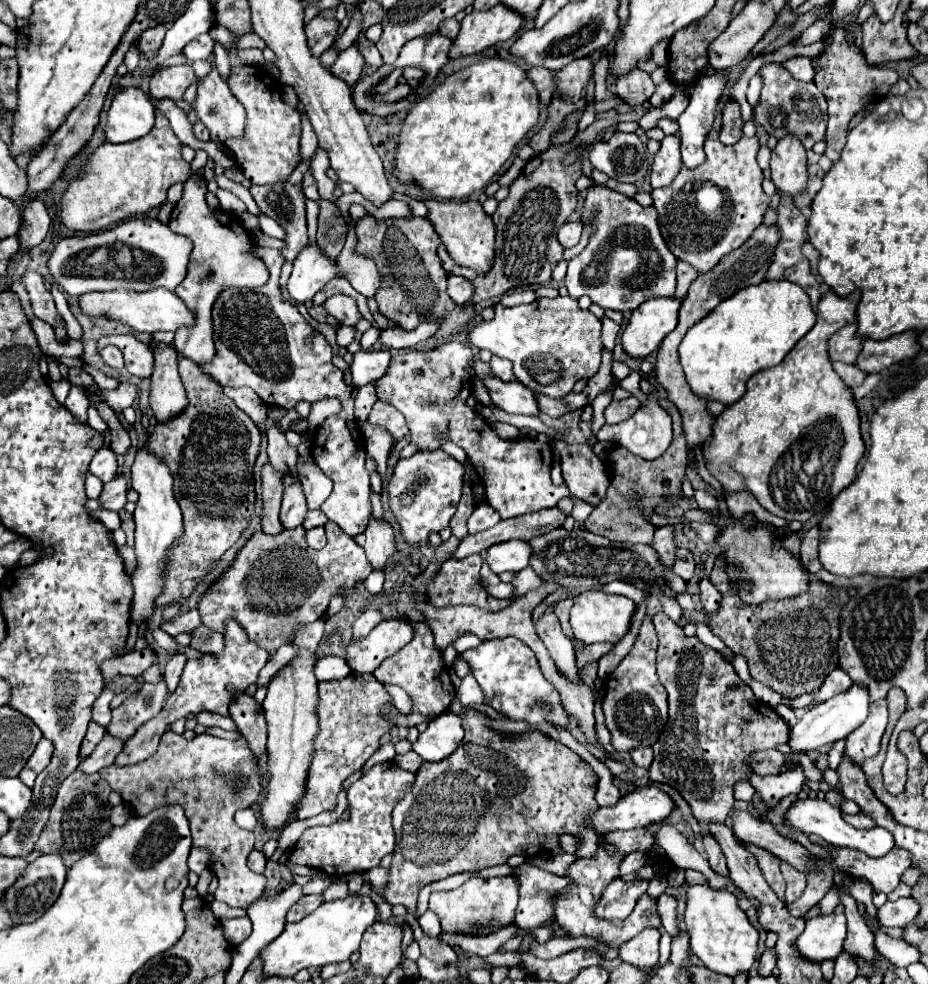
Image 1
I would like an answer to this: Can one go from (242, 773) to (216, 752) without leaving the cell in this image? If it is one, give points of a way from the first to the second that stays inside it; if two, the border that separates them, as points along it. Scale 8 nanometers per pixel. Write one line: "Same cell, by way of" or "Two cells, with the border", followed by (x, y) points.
Same cell, by way of (228, 762)

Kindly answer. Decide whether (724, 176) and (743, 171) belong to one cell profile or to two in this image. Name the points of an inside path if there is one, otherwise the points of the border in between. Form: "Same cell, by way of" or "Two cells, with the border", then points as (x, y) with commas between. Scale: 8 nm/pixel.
Same cell, by way of (742, 180)

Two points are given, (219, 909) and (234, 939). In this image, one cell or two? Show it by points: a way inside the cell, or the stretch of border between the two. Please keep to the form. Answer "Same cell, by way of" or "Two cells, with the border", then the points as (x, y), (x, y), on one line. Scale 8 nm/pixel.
Two cells, with the border (221, 923), (232, 918), (247, 917)

